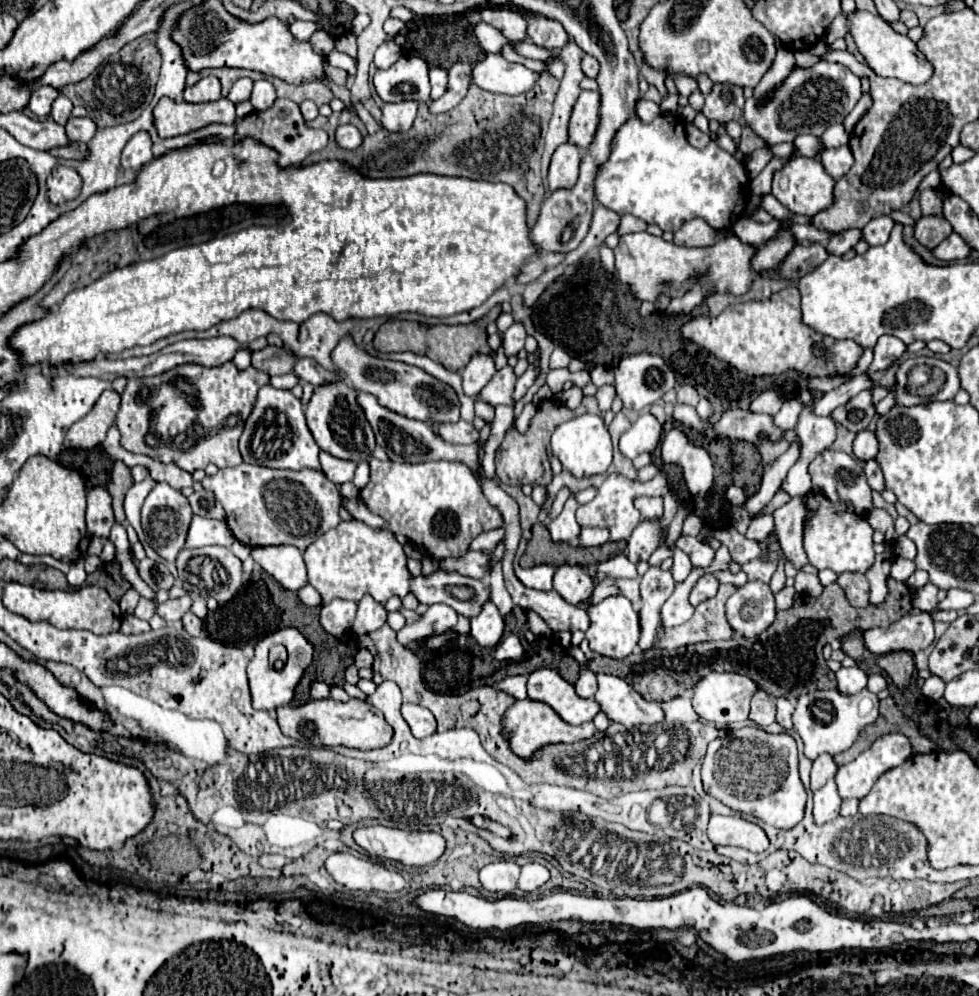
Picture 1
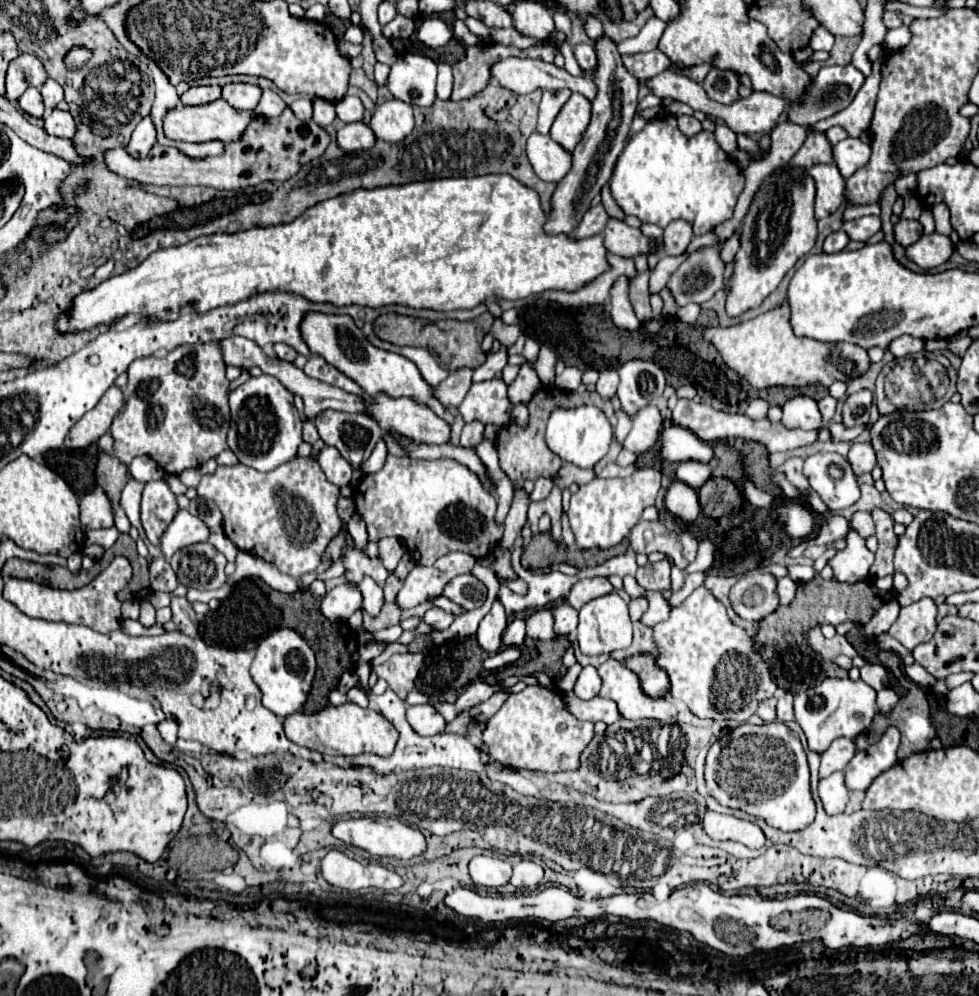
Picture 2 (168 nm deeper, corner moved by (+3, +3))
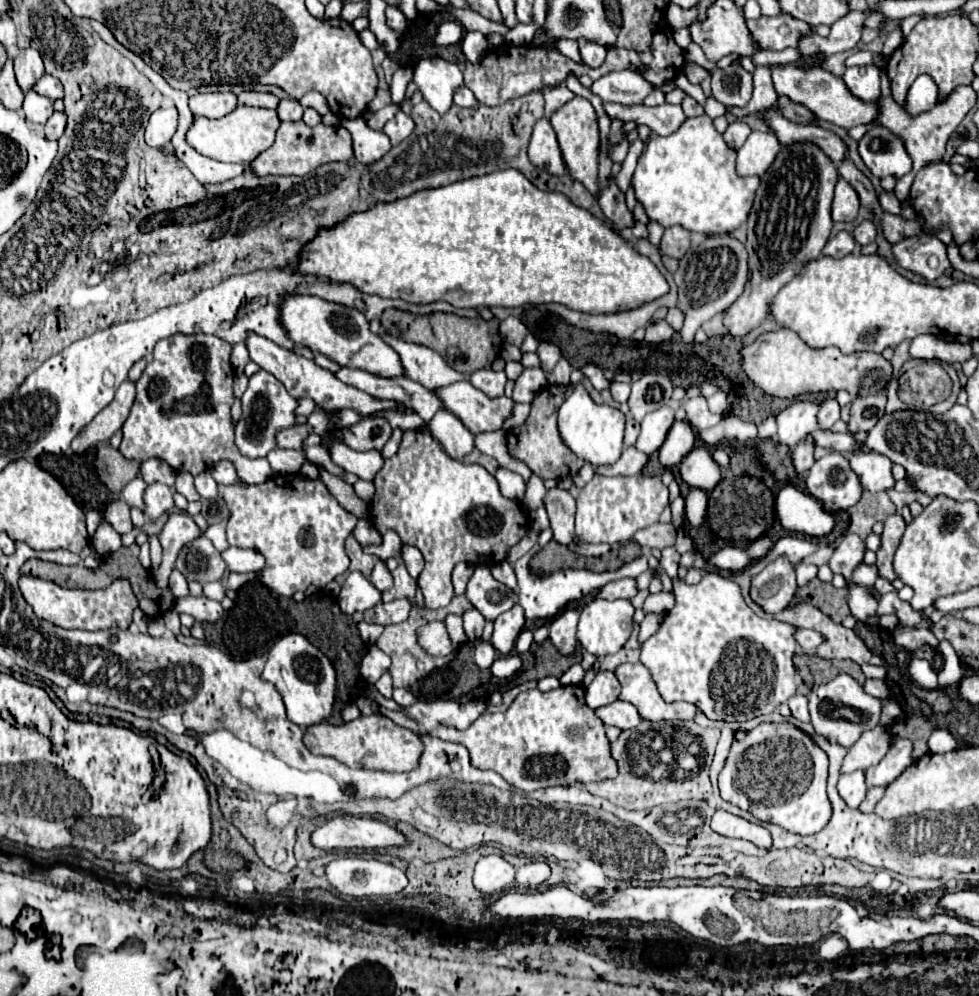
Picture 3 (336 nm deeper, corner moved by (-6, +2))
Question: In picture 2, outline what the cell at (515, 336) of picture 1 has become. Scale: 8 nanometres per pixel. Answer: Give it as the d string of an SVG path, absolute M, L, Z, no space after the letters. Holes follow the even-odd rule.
M501 345L499 351L491 353L487 357L487 361L475 369L473 381L487 381L487 379L493 379L497 373L501 373L501 369L507 365L507 357L509 357L507 349L509 349L507 345Z

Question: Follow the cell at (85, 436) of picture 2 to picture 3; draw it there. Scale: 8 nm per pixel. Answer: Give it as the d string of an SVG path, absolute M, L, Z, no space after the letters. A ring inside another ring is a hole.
M126 380L120 384L120 388L116 390L114 400L100 412L96 414L96 418L86 424L78 436L72 440L72 450L74 452L84 452L92 446L96 446L98 442L106 442L110 440L110 436L114 432L118 432L124 424L124 420L130 414L130 408L134 404L134 396L136 396L136 386L134 382Z

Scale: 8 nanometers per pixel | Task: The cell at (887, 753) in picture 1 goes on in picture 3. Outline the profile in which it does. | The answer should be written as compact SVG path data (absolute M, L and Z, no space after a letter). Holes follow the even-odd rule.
M906 738L894 740L890 752L884 756L884 760L872 768L866 770L866 784L868 788L872 786L888 786L894 782L910 764L914 762L912 758L912 742Z

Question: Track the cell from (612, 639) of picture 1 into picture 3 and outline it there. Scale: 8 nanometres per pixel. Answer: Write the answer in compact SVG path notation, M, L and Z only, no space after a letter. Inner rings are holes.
M594 598L580 612L576 638L584 650L588 650L590 654L594 654L598 658L604 658L608 654L616 654L624 646L624 642L628 640L628 636L632 632L632 624L634 624L632 614L634 614L634 606L630 604L630 600L608 602L602 598Z

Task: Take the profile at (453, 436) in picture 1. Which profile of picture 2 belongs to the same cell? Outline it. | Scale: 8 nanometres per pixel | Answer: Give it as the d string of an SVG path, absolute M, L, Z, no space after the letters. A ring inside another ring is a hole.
M375 395L367 401L371 403L369 413L383 431L393 429L423 443L447 443L451 439L451 425L413 399Z

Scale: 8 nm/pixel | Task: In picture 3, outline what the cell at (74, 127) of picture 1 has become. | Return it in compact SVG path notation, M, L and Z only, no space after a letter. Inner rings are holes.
M54 112L44 126L46 138L48 140L58 140L64 134L64 128L66 128L66 114L64 112Z

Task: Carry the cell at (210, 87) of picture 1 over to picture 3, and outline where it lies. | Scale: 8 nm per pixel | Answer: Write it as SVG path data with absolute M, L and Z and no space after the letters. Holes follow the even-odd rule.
M232 92L218 94L196 94L190 98L190 110L194 116L222 118L236 108L236 96Z

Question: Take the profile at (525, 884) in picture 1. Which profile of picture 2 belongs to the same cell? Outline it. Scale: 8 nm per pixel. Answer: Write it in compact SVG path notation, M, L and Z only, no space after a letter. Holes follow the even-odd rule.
M521 859L519 863L513 865L513 877L511 885L515 887L527 887L535 889L543 879L543 867L531 859Z

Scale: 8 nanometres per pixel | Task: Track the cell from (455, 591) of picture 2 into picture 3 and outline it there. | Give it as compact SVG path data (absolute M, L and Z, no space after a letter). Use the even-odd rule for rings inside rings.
M478 566L468 582L466 596L472 606L482 612L482 616L494 622L502 612L510 610L516 604L516 594L502 582L498 582L486 566Z

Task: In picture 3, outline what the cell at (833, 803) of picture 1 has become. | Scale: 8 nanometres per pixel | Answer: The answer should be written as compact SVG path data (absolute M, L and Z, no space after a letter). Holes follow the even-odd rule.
M856 770L850 774L842 774L838 782L838 792L850 808L858 808L868 792L866 782L864 782L864 772Z

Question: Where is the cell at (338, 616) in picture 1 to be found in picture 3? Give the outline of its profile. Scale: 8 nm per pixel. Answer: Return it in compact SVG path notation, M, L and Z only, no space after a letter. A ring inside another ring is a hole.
M358 570L350 572L340 594L338 594L338 604L340 610L346 614L354 614L354 612L364 612L372 606L376 606L380 602L382 592L376 590L376 586L372 586L372 582Z

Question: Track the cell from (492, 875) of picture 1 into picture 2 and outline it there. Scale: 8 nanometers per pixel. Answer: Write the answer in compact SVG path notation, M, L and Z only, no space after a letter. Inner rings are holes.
M477 855L469 863L469 875L475 881L475 885L501 887L501 885L507 885L511 879L511 863L499 857Z

